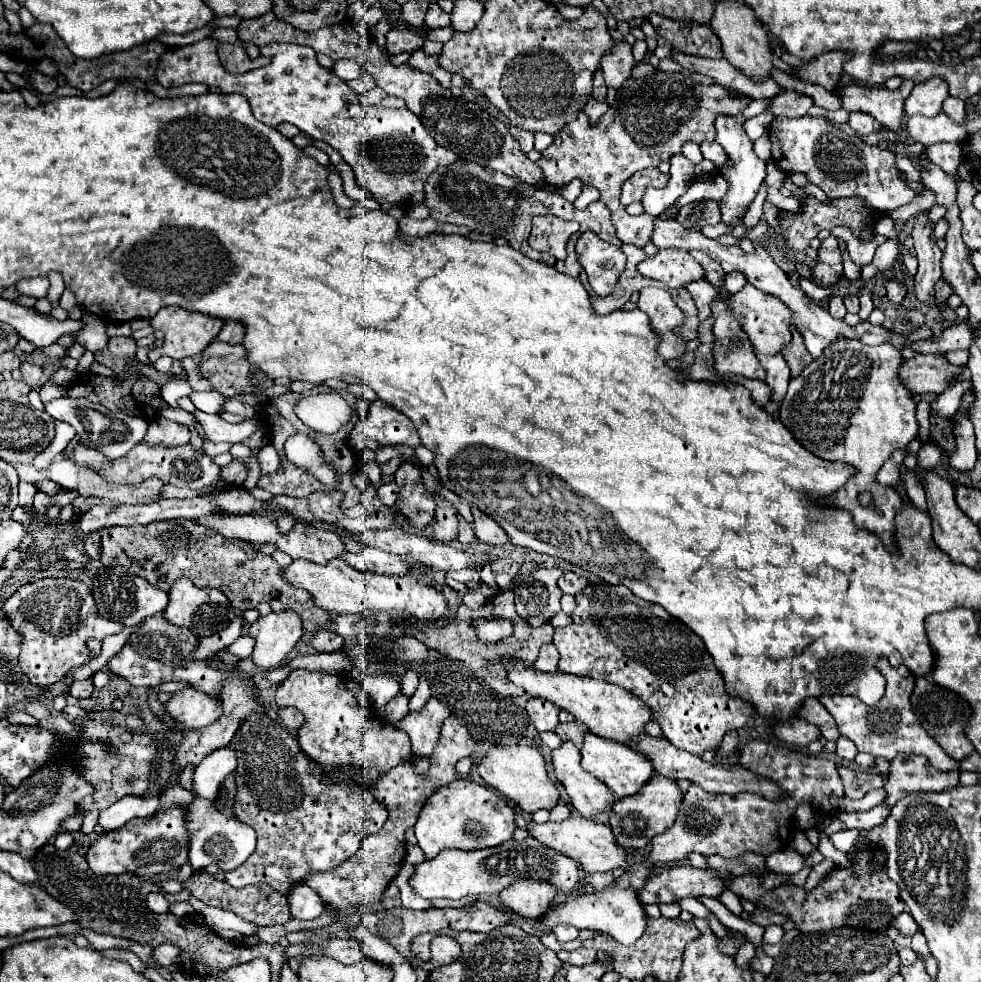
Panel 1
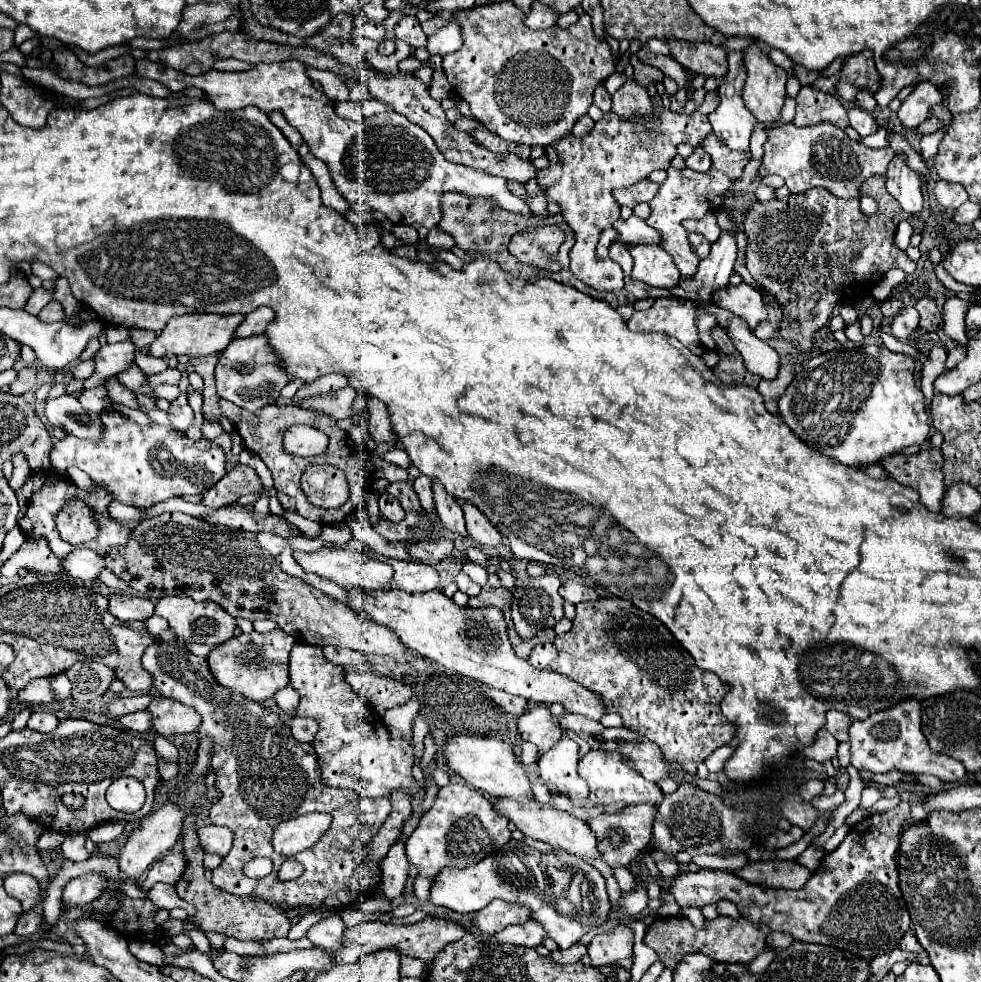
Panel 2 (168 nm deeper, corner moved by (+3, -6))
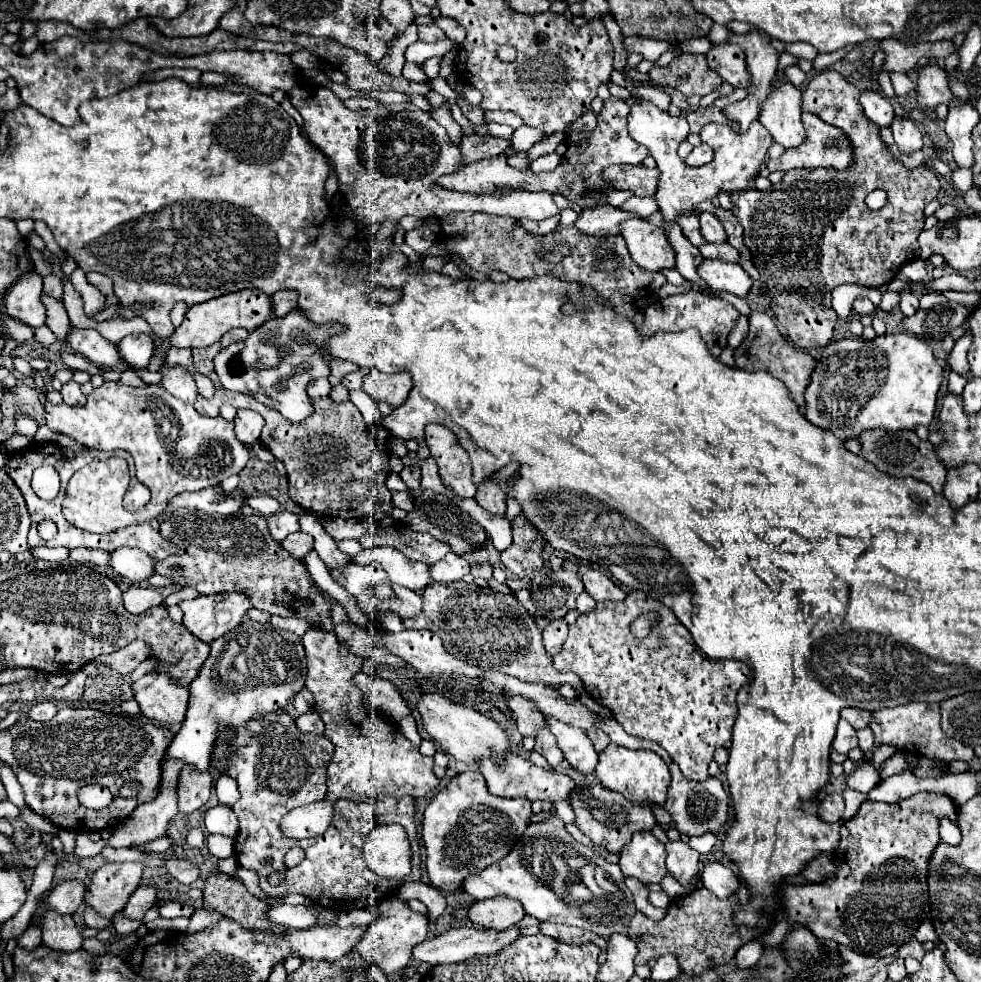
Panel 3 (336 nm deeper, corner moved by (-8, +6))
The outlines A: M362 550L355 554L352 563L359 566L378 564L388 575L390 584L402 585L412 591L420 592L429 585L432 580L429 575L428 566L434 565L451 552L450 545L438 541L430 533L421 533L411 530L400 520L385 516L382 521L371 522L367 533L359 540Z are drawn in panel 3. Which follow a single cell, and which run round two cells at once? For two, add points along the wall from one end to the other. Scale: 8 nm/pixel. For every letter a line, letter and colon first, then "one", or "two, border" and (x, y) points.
A: two, border (362, 549), (377, 545), (391, 546), (410, 558), (423, 562), (427, 566)

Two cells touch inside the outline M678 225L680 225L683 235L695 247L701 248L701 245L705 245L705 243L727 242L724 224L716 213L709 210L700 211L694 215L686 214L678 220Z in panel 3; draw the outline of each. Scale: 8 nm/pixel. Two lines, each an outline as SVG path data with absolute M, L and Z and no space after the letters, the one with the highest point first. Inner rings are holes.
M703 210L698 212L698 217L701 234L703 234L708 243L719 244L727 242L727 232L725 232L724 224L719 220L719 216L716 213Z
M686 214L686 216L682 216L682 218L678 220L678 225L680 225L683 235L685 235L689 242L695 245L695 247L701 248L701 245L708 243L705 237L703 237L703 234L701 234L698 214Z

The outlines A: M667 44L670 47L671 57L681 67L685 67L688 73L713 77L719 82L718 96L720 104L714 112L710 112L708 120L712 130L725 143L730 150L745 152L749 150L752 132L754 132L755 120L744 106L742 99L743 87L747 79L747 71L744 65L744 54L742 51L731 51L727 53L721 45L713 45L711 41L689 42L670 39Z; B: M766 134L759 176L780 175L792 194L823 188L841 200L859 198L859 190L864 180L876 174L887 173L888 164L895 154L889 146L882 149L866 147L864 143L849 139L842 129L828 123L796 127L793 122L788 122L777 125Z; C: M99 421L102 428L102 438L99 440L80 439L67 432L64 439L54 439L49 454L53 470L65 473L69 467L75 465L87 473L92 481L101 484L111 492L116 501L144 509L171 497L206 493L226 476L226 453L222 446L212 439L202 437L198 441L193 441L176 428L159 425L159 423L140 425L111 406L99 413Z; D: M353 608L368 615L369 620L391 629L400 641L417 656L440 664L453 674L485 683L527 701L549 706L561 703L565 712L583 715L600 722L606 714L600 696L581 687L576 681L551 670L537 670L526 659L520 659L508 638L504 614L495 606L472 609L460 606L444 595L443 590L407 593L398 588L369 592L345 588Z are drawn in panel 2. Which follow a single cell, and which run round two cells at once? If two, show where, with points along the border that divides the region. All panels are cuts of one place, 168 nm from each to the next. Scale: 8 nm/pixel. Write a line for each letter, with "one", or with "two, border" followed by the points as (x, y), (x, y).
A: two, border (727, 53), (728, 68), (720, 83)
B: one
C: one
D: one

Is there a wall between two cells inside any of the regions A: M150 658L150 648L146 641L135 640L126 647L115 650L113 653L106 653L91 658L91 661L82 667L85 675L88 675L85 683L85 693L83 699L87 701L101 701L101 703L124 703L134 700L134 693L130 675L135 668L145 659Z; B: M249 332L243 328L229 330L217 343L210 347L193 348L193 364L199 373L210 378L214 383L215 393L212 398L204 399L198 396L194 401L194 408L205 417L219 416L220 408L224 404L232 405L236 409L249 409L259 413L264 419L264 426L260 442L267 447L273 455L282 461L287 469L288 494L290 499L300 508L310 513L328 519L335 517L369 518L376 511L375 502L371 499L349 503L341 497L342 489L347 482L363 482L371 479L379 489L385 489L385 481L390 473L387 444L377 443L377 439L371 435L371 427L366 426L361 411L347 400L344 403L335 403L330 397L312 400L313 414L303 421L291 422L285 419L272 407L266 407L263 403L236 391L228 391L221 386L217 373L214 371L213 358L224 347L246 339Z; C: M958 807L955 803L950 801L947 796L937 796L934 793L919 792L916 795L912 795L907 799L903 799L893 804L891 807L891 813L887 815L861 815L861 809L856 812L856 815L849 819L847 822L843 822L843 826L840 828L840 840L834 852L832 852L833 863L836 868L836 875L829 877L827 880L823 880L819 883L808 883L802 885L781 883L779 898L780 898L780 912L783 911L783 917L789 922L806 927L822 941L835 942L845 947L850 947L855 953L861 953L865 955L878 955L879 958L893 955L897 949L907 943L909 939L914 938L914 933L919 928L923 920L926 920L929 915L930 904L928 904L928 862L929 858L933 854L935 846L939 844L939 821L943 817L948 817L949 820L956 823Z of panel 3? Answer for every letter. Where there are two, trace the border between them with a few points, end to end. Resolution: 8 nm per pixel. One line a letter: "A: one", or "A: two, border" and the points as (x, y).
A: two, border (88, 676), (94, 673), (100, 665), (104, 665), (128, 677)
B: one
C: one

